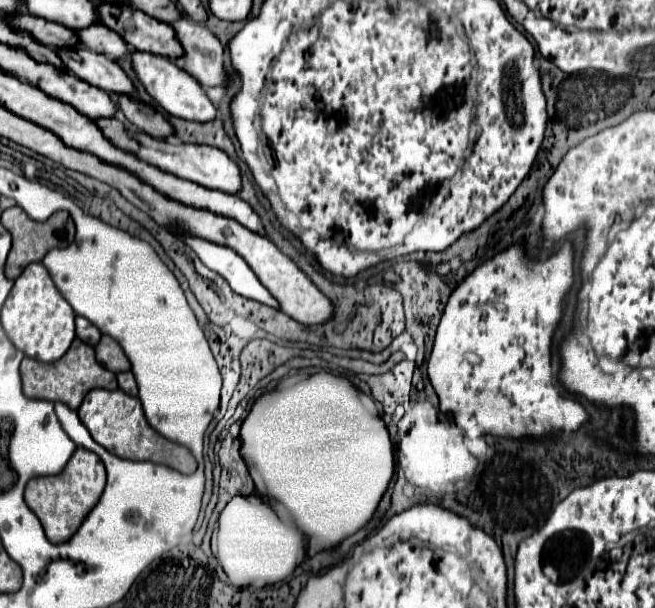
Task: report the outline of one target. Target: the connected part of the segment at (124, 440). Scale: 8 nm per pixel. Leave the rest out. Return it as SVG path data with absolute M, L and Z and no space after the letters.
M99 388L91 390L85 396L85 400L77 412L79 412L81 422L91 432L93 440L99 442L105 450L109 450L111 454L115 454L119 458L149 460L155 464L169 466L181 474L193 474L197 468L193 454L185 446L175 444L175 442L163 438L159 432L155 432L143 416L143 408L141 408L139 398L129 396L123 390L113 390L113 392L111 390L99 390Z

